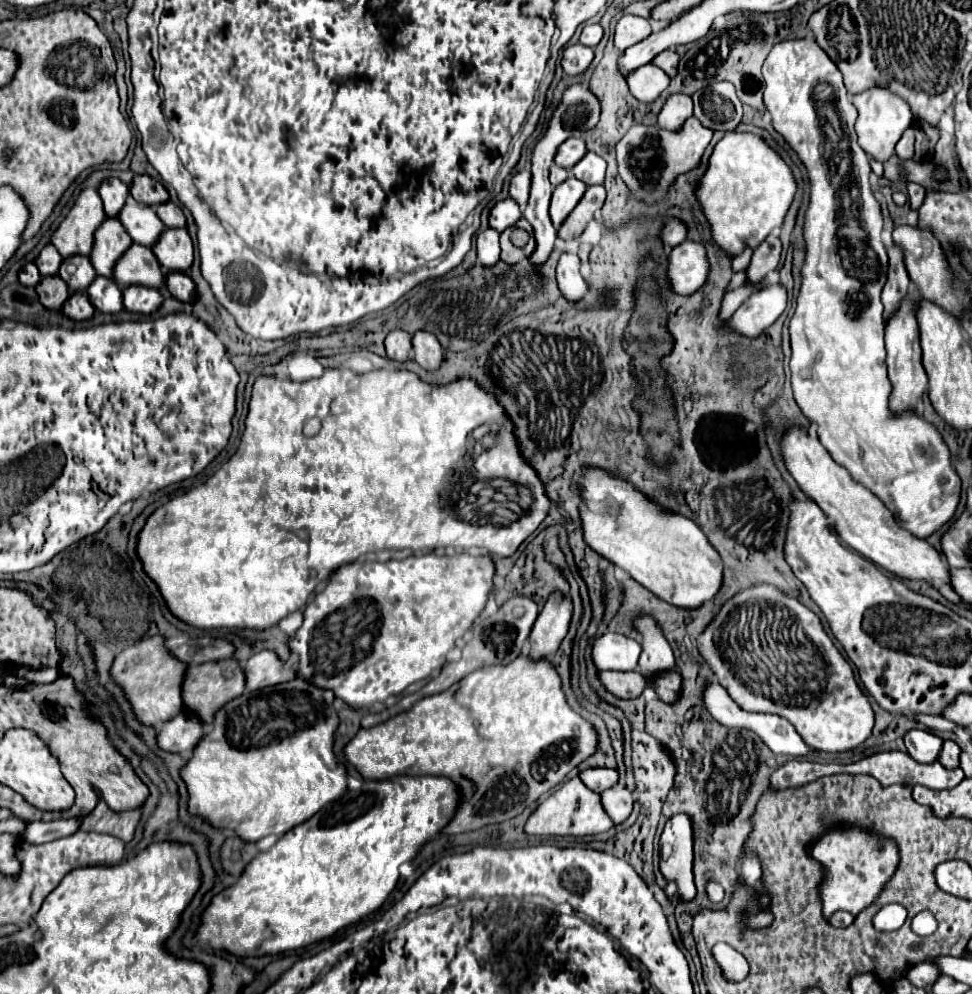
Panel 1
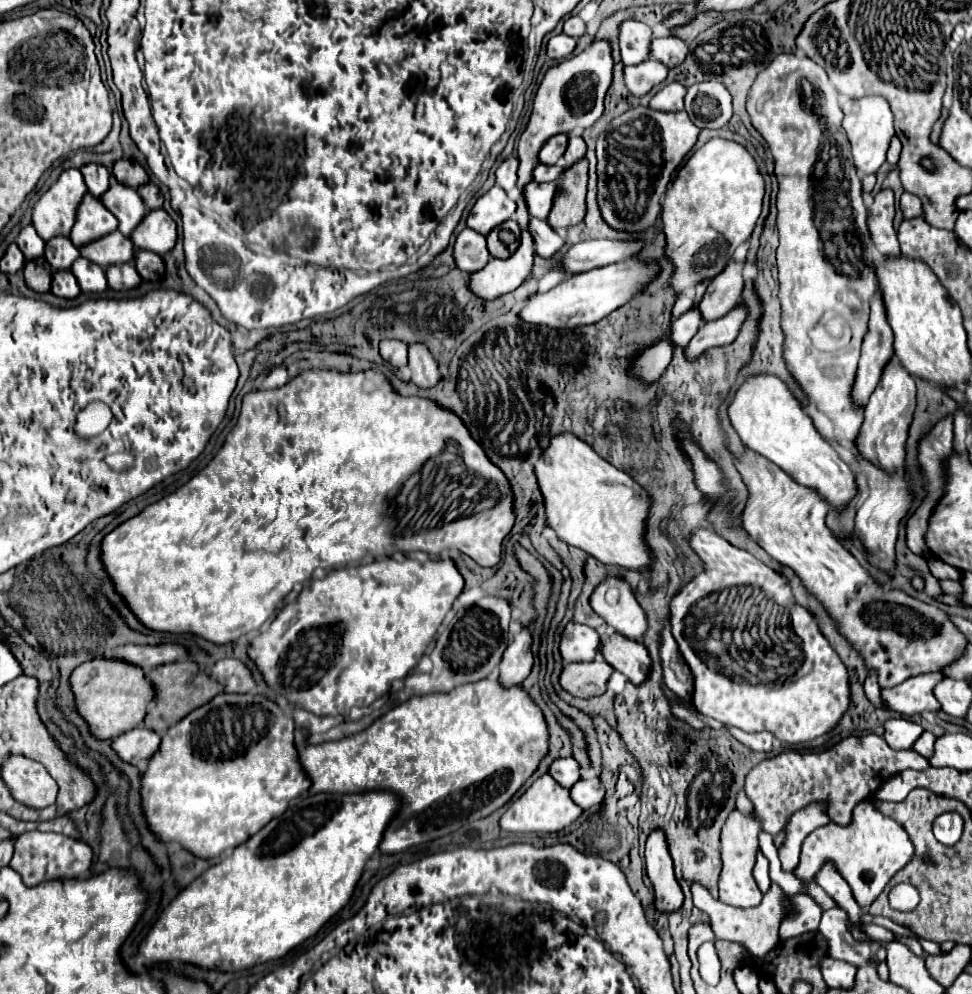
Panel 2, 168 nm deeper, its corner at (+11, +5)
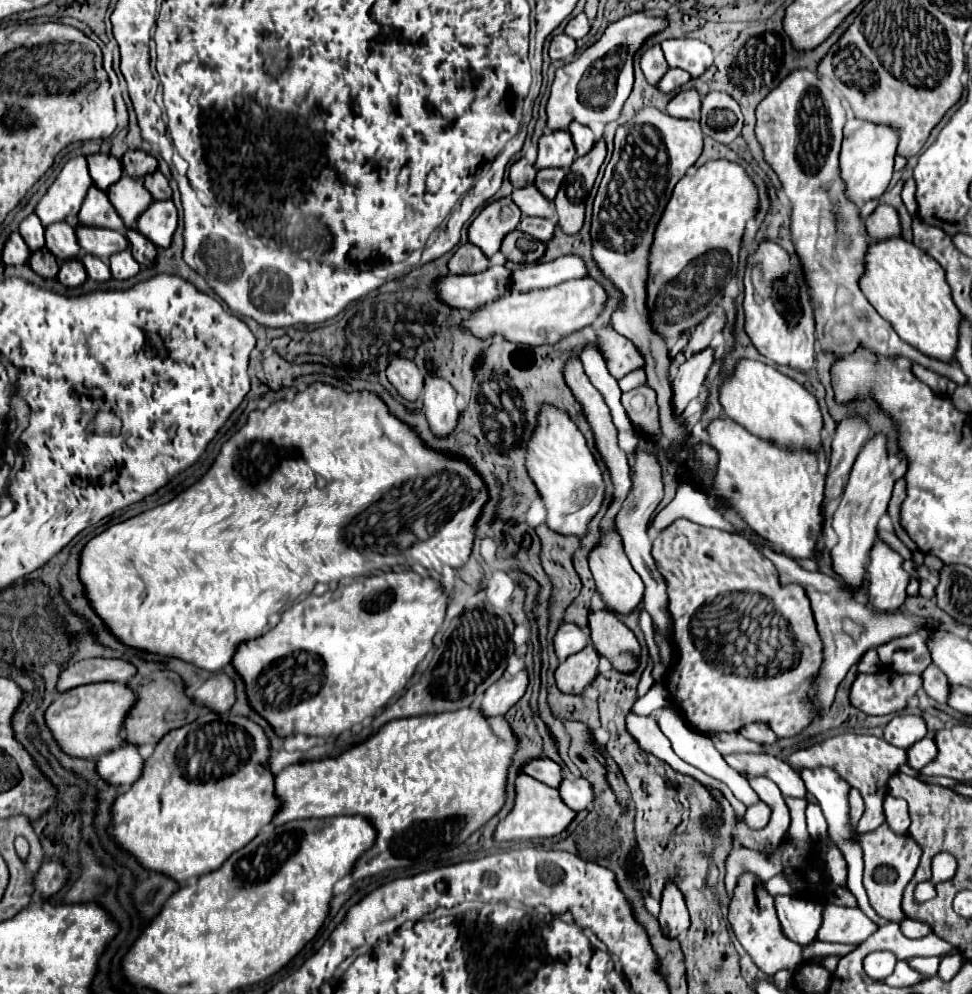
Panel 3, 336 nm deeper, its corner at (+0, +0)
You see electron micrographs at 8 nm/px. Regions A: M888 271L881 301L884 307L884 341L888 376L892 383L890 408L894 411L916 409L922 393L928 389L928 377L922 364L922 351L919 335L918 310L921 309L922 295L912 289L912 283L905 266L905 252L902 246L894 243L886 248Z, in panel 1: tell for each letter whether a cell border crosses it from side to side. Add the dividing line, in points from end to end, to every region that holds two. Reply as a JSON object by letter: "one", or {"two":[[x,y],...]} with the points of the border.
{"A":{"two":[[912,289],[896,304],[885,320]]}}

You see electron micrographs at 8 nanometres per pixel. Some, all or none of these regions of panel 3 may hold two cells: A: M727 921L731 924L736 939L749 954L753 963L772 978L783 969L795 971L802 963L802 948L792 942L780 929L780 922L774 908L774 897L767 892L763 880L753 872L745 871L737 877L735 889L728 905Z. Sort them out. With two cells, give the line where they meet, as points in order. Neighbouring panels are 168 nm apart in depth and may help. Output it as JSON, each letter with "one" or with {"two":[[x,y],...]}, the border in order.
{"A":"one"}

